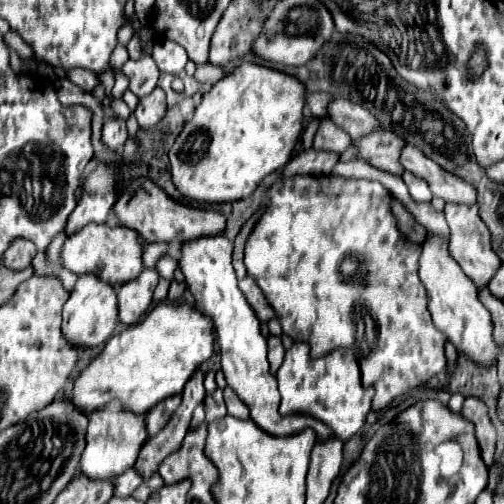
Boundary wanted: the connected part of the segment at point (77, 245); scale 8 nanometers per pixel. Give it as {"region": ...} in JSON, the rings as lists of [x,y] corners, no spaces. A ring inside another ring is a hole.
{"region":[[[90,224],[78,230],[76,234],[68,236],[62,248],[62,266],[68,268],[74,274],[84,274],[84,272],[94,272],[102,280],[112,282],[112,284],[122,284],[132,278],[136,278],[142,268],[142,242],[140,234],[126,228],[126,226],[108,226],[108,224]]]}

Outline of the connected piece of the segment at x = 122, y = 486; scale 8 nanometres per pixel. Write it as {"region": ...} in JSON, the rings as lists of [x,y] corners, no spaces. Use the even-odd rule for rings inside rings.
{"region":[[[126,470],[122,476],[114,478],[114,496],[132,496],[132,492],[142,484],[136,470]]]}

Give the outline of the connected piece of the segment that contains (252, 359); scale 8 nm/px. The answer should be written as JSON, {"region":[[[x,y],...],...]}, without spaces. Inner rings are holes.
{"region":[[[224,234],[202,236],[184,242],[178,266],[186,276],[188,290],[192,292],[198,310],[204,312],[214,324],[226,382],[250,406],[250,418],[270,434],[296,434],[298,430],[312,428],[316,430],[318,440],[334,436],[328,426],[312,416],[292,413],[286,418],[278,412],[280,394],[276,388],[276,378],[268,370],[270,366],[266,358],[266,338],[260,334],[260,320],[256,318],[254,310],[250,310],[250,304],[238,288],[238,280],[232,268],[232,242],[224,238]]]}

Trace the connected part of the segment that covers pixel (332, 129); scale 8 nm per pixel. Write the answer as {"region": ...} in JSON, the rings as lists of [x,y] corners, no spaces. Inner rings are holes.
{"region":[[[324,116],[314,136],[314,150],[328,150],[342,154],[348,146],[352,146],[352,138],[344,130],[338,130],[338,126],[334,126],[334,122],[330,122],[328,116]]]}

